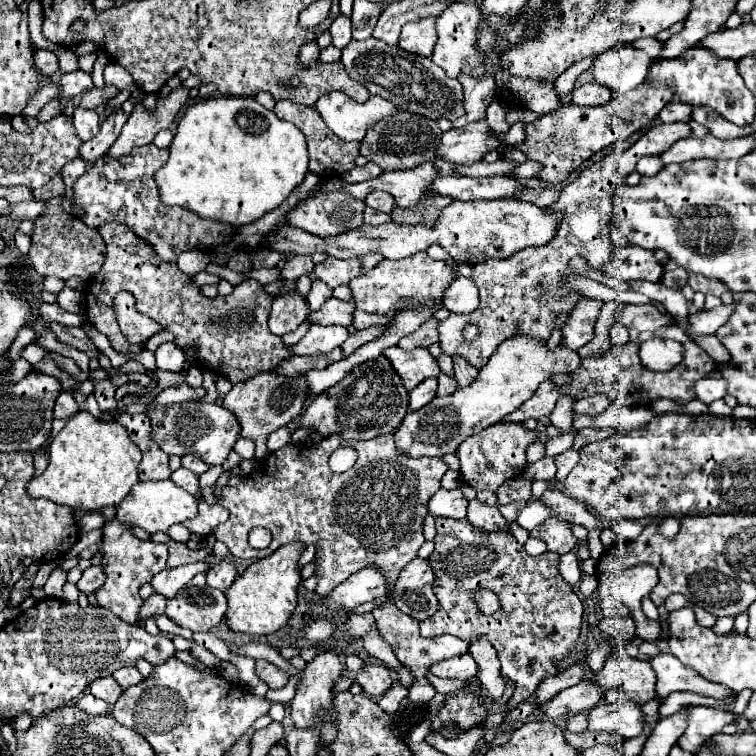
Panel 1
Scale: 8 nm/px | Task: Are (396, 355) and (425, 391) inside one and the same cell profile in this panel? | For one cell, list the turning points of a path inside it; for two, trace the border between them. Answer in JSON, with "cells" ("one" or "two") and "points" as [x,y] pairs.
{"cells":"two","points":[[409,393],[410,390],[416,388],[416,386],[418,386],[420,382],[423,382],[424,380],[427,380],[431,377],[437,377]]}

